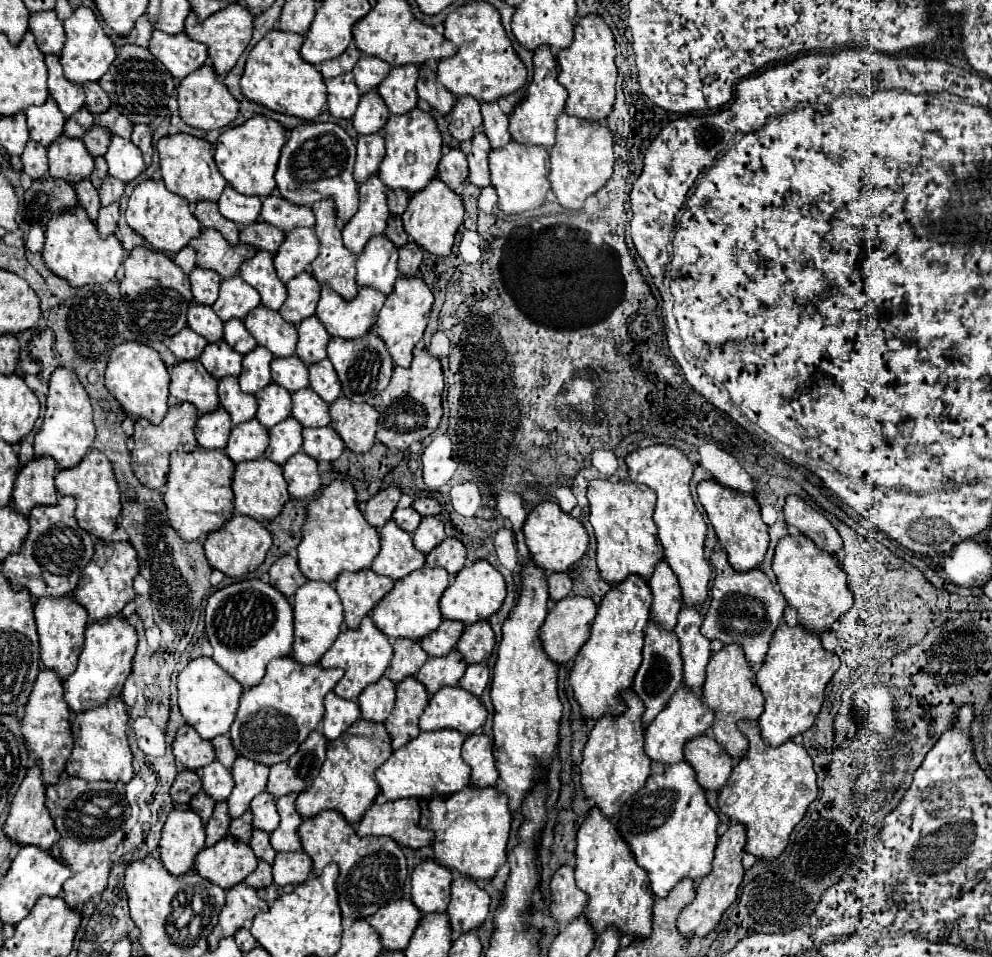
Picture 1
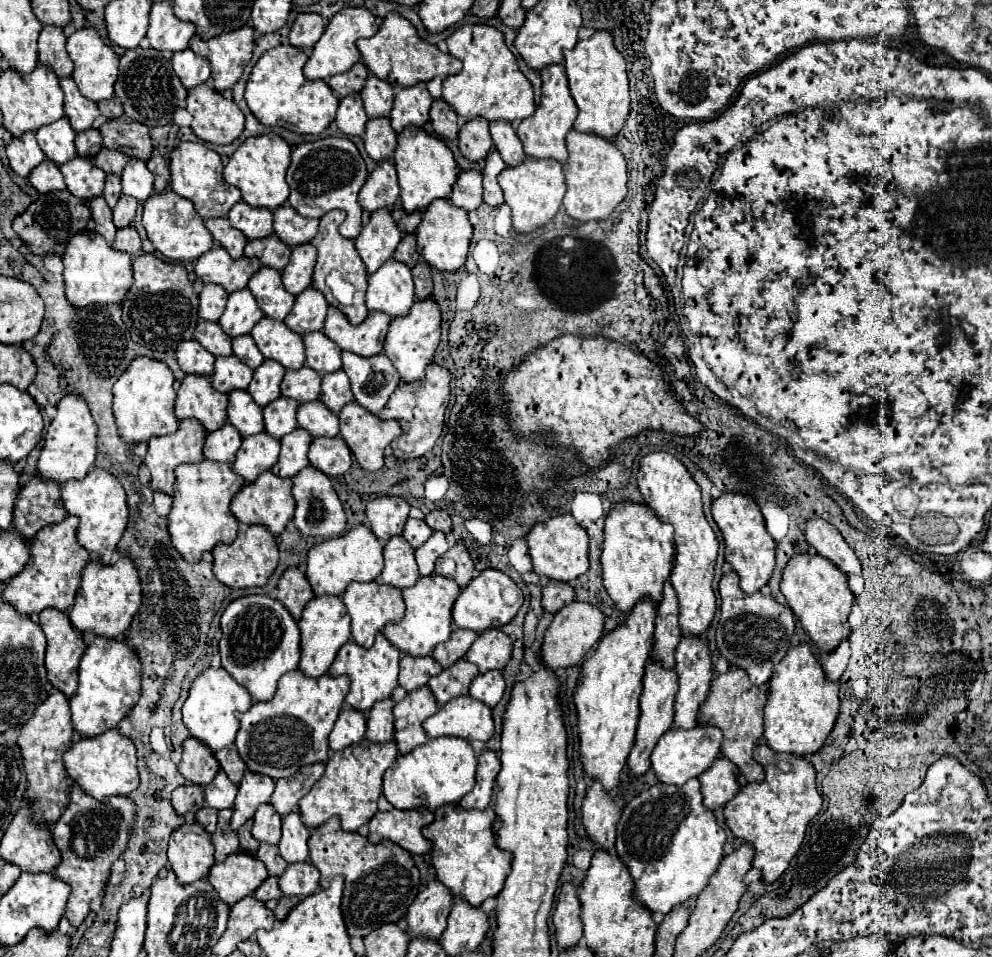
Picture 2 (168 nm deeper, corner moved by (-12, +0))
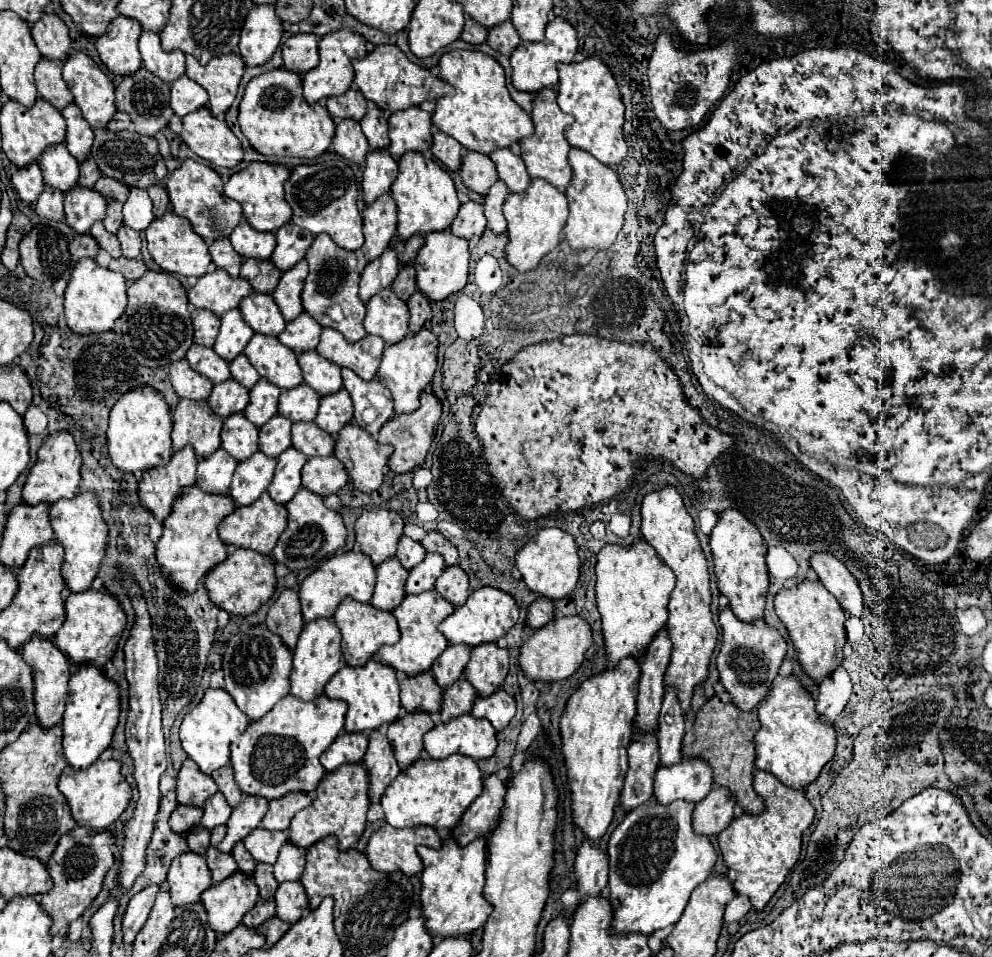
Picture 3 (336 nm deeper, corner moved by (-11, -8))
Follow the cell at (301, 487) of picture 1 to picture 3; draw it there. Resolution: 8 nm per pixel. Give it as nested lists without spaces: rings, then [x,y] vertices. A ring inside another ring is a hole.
[[[301,487],[285,507],[289,511],[289,523],[273,549],[275,561],[287,565],[293,571],[305,569],[305,567],[313,569],[323,559],[327,559],[329,555],[333,555],[337,549],[345,545],[347,529],[343,525],[341,515],[337,511],[327,509],[323,505],[323,497],[317,497],[317,493]]]

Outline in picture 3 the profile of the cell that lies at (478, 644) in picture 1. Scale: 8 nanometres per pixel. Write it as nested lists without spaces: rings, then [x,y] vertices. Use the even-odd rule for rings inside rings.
[[[497,643],[473,647],[471,659],[463,671],[465,679],[473,683],[479,695],[491,695],[501,687],[509,673],[509,651]]]

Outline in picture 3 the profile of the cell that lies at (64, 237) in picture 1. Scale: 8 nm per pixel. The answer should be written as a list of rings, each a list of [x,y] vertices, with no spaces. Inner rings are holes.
[[[83,259],[75,265],[69,285],[65,289],[65,317],[67,325],[75,333],[103,333],[113,329],[115,319],[123,315],[127,307],[127,279],[121,273],[99,267],[93,259]]]

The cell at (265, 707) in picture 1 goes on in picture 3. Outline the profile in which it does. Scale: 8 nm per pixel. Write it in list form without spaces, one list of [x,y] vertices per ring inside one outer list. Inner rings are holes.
[[[285,695],[269,713],[265,713],[263,719],[253,721],[245,733],[237,735],[231,743],[231,765],[235,771],[235,781],[239,783],[243,793],[249,795],[261,795],[271,799],[283,797],[291,791],[315,791],[317,783],[325,775],[323,765],[319,763],[321,753],[335,741],[337,735],[343,731],[347,713],[347,703],[341,699],[331,699],[327,695],[319,695],[311,701],[297,701],[295,695]]]

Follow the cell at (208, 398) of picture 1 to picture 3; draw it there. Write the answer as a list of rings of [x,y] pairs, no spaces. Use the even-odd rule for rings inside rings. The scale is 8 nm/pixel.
[[[181,399],[173,409],[173,449],[193,445],[199,457],[211,455],[221,447],[223,417],[215,415],[207,401]]]

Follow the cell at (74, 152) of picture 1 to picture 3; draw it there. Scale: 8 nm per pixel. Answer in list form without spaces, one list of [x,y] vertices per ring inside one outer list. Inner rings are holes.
[[[75,185],[65,193],[65,221],[79,233],[89,233],[93,221],[105,217],[107,199],[97,189]]]

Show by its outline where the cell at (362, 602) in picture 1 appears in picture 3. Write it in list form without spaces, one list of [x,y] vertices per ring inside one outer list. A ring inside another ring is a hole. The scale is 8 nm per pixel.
[[[345,597],[343,605],[337,607],[333,615],[335,625],[341,629],[343,641],[343,655],[349,665],[365,665],[365,661],[381,647],[381,645],[393,645],[399,641],[399,625],[391,611],[383,611],[373,607],[371,603],[359,603],[353,597]]]

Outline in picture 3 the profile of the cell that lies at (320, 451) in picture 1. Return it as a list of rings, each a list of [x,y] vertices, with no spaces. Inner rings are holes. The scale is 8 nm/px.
[[[335,455],[309,459],[301,471],[301,477],[303,487],[323,497],[329,493],[337,493],[349,481],[345,465]]]

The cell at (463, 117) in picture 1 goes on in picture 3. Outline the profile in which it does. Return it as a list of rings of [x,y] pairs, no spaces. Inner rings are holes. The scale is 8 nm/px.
[[[467,151],[461,161],[461,179],[463,183],[481,195],[487,195],[487,189],[497,181],[497,171],[489,155]]]

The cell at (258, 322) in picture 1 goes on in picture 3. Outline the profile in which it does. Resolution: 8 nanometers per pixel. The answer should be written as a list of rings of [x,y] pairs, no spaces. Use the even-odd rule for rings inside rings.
[[[253,335],[243,351],[261,377],[269,379],[281,389],[291,389],[303,383],[303,373],[299,371],[297,357],[285,347],[277,337]]]

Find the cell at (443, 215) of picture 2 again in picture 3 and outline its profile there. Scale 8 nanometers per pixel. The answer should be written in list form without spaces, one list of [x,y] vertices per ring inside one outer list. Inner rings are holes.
[[[451,229],[431,231],[425,235],[425,245],[419,249],[415,257],[417,289],[423,291],[429,299],[441,301],[465,287],[467,267],[469,267],[469,243],[463,237],[453,235]]]

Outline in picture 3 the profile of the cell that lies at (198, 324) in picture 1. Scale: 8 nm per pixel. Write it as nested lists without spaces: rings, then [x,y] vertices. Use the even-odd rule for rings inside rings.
[[[191,345],[191,349],[187,351],[187,361],[191,363],[191,367],[195,367],[195,371],[207,375],[213,383],[221,383],[231,377],[229,363],[223,357],[219,357],[213,351],[213,347]]]

